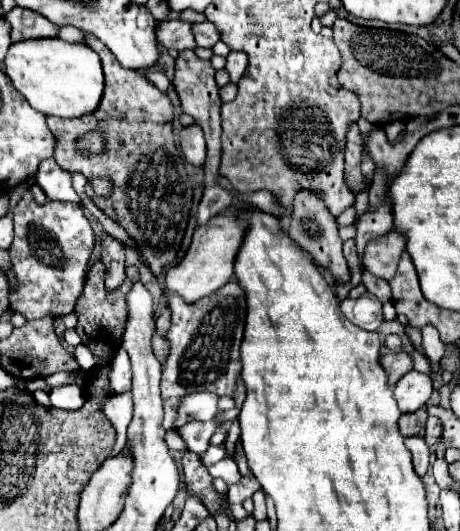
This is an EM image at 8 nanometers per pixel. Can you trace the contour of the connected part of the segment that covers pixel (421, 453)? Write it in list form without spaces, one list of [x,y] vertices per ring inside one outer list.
[[[413,436],[413,438],[405,438],[405,446],[411,450],[413,454],[413,468],[417,472],[419,478],[425,476],[425,472],[429,470],[429,448],[425,444],[423,438]]]

